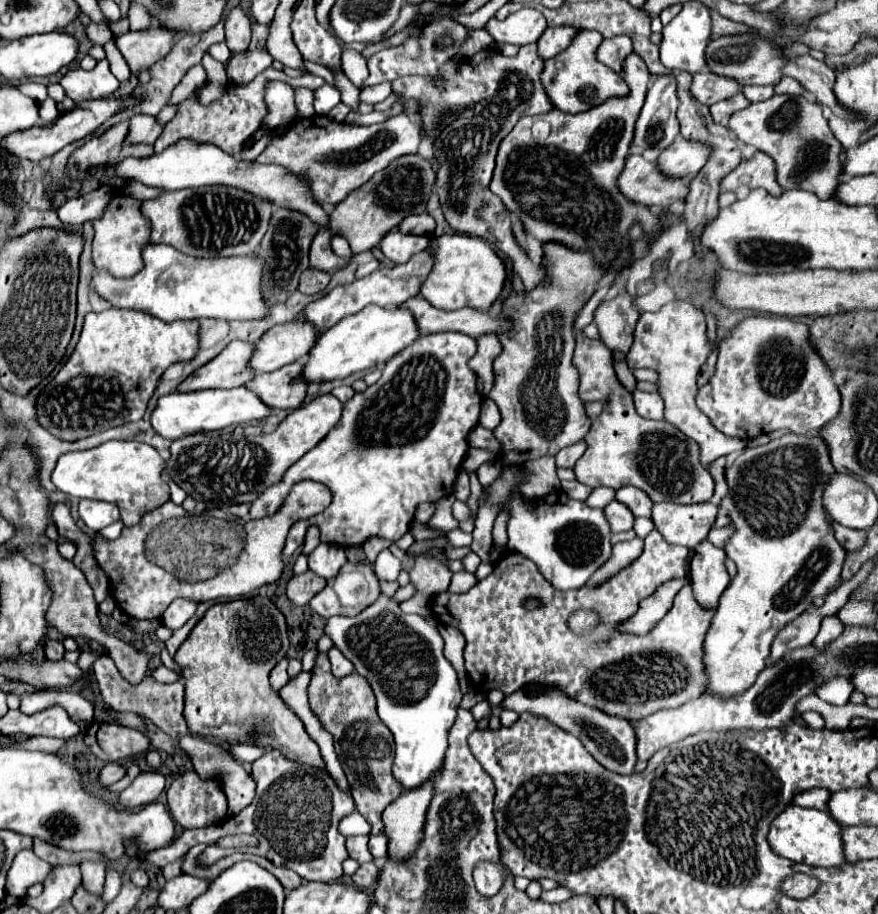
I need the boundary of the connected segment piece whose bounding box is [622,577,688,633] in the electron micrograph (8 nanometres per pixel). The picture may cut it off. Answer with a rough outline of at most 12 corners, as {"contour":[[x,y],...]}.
{"contour":[[686,577],[662,583],[622,629],[648,633],[670,611]]}

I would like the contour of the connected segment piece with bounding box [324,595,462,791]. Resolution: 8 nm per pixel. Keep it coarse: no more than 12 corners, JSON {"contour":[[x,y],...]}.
{"contour":[[386,595],[324,633],[368,679],[404,791],[442,765],[462,693],[434,617]]}

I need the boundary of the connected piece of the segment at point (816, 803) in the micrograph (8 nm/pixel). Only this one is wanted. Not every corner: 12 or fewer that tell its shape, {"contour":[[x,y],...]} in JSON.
{"contour":[[802,791],[794,797],[798,807],[814,807],[826,811],[830,791]]}

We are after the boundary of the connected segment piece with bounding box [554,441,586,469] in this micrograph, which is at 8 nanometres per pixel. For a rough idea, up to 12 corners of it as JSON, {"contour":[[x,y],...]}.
{"contour":[[586,443],[562,449],[554,459],[556,467],[574,469],[586,451]]}

